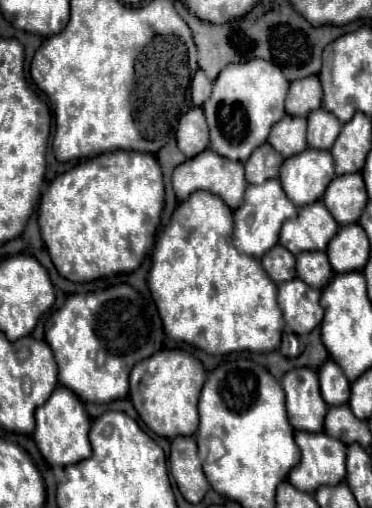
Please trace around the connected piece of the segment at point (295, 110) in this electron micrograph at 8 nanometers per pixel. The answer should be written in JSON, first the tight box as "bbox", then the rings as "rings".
{"bbox":[285,76,323,116],"rings":[[[309,76],[293,82],[285,100],[285,112],[291,116],[307,116],[309,112],[321,108],[323,90],[319,76]]]}

